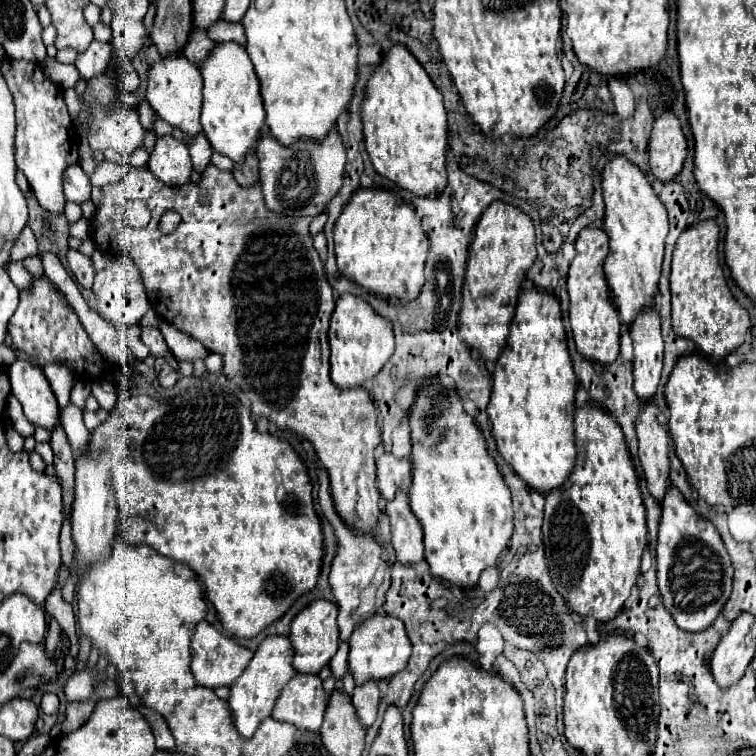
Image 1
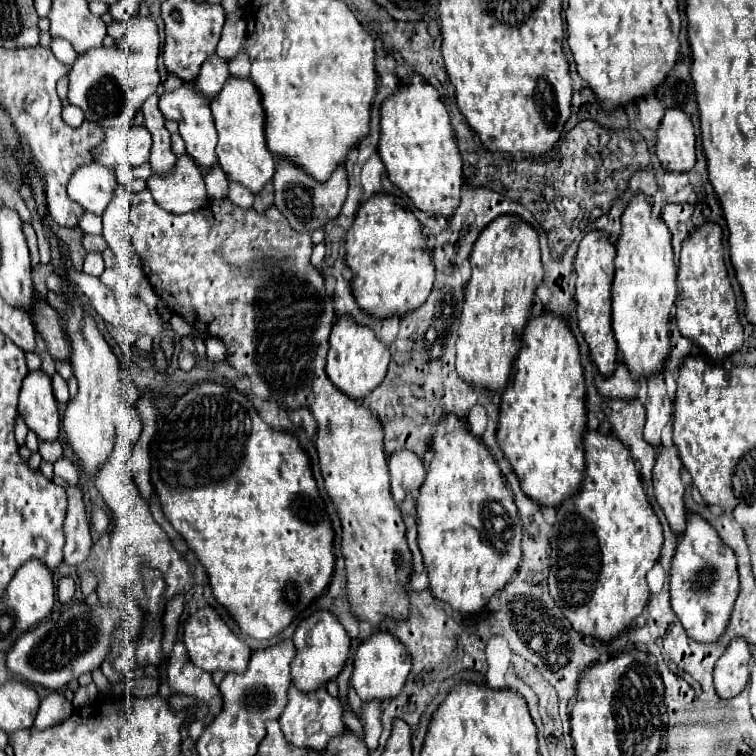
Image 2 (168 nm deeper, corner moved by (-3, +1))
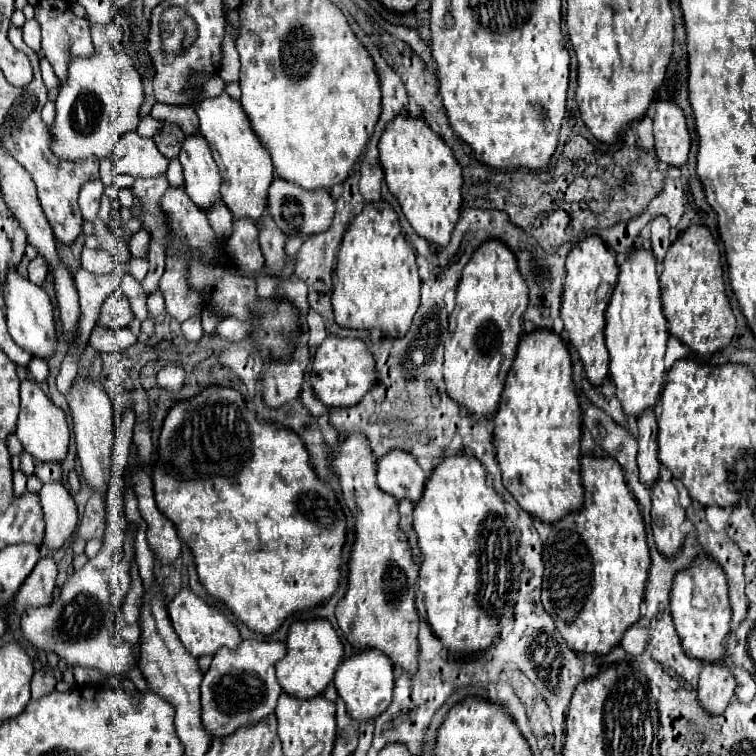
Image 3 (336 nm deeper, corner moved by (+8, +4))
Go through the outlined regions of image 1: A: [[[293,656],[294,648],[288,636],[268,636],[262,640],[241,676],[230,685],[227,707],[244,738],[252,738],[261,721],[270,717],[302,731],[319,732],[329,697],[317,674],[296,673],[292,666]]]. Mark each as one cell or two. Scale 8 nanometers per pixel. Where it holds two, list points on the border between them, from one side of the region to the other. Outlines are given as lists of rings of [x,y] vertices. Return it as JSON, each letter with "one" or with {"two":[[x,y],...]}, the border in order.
{"A":{"two":[[295,672],[281,688],[271,712],[272,716]]}}

